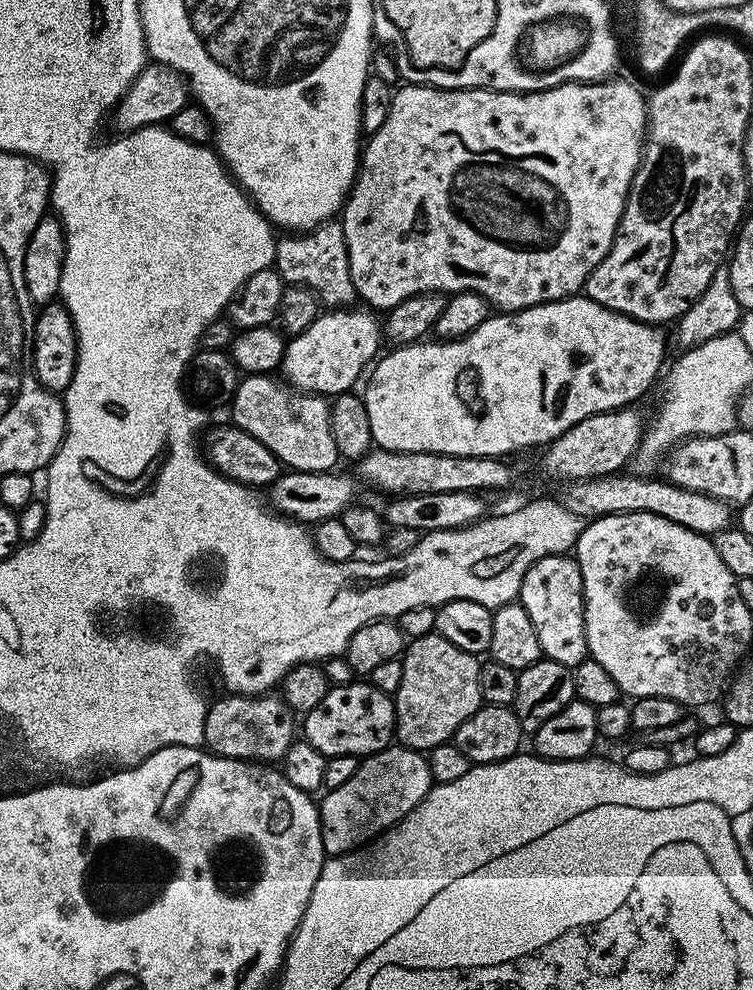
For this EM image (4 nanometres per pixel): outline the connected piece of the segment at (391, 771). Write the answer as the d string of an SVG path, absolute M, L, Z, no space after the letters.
M389 746L361 759L354 778L343 786L329 788L319 801L322 846L329 857L346 856L383 836L403 816L410 814L433 788L432 765L429 757L415 748Z

